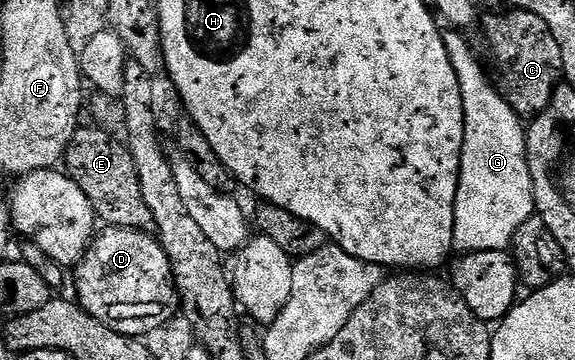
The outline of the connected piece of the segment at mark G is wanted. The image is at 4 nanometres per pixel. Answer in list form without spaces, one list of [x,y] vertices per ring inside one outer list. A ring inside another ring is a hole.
[[[447,31],[443,42],[461,83],[465,111],[463,169],[455,200],[455,249],[460,254],[477,251],[507,251],[525,219],[536,212],[535,192],[527,162],[527,134],[510,100],[491,86],[481,62],[459,31]]]

